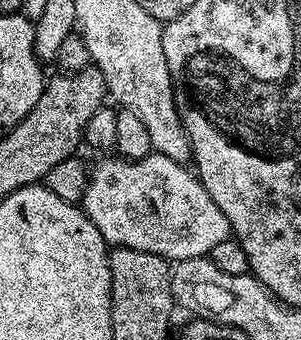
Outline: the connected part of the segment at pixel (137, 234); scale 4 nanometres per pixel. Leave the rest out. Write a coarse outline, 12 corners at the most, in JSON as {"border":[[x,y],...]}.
{"border":[[93,164],[80,204],[109,246],[177,263],[231,238],[191,170]]}

